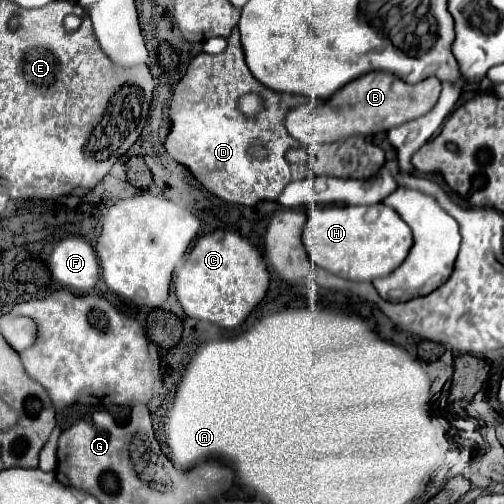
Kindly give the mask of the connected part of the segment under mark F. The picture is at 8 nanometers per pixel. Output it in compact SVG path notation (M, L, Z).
M66 236L54 244L46 260L54 286L64 286L74 294L88 294L94 290L100 266L94 248L82 236Z

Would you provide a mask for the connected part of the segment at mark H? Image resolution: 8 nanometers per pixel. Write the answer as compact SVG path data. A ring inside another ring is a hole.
M386 204L374 206L312 206L302 234L308 256L318 268L324 268L346 280L374 280L396 270L410 252L412 230Z

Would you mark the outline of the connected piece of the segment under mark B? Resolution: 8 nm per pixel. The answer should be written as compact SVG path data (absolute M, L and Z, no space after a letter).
M368 72L366 76L346 84L346 88L334 92L334 96L330 96L326 102L314 104L312 100L312 106L306 102L298 108L292 108L284 118L284 126L292 138L300 140L306 146L330 144L340 138L358 134L370 136L424 116L438 102L441 90L441 82L434 76L418 84L406 84L388 72Z

